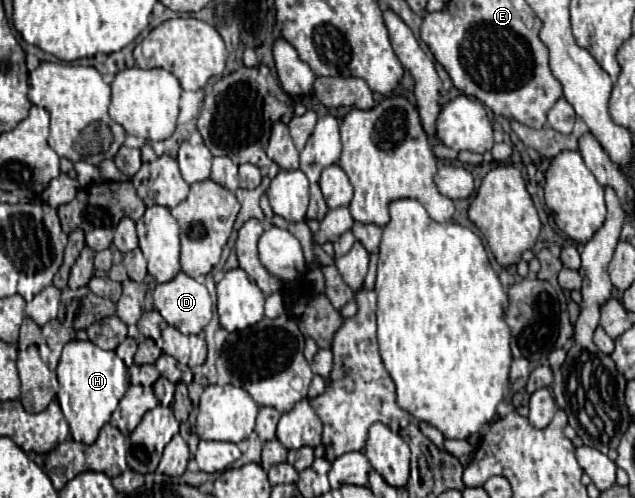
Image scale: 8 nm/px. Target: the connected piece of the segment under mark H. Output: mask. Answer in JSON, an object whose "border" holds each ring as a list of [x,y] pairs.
{"border":[[[67,342],[57,366],[59,391],[57,401],[61,404],[71,438],[87,446],[95,444],[99,430],[109,422],[113,410],[129,388],[128,368],[111,350],[101,350],[99,346],[87,342]]]}

